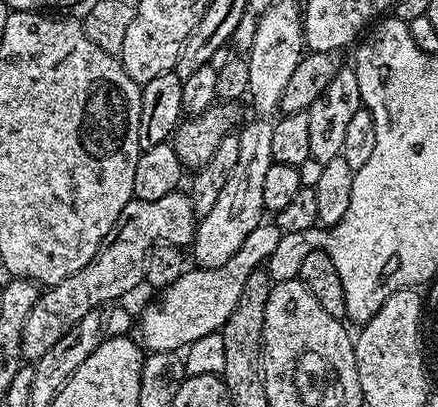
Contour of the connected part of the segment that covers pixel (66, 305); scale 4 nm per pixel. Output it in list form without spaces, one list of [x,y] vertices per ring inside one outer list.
[[[183,192],[161,196],[161,200],[135,198],[129,204],[125,204],[125,208],[119,217],[119,225],[112,230],[106,242],[99,247],[99,251],[93,256],[93,260],[89,260],[89,264],[85,264],[85,268],[81,268],[81,272],[73,272],[73,276],[61,280],[55,286],[46,287],[40,293],[37,304],[33,304],[33,308],[29,312],[29,318],[25,320],[23,358],[34,360],[45,356],[45,352],[49,352],[49,348],[53,348],[53,344],[57,344],[57,340],[61,340],[61,336],[65,336],[65,332],[69,332],[69,328],[73,328],[73,324],[77,324],[77,320],[81,320],[81,316],[98,311],[102,302],[118,303],[120,301],[118,298],[125,297],[130,290],[137,289],[139,285],[142,287],[145,282],[147,256],[156,243],[160,242],[176,248],[190,247],[195,241],[196,225],[195,209],[190,197]]]

